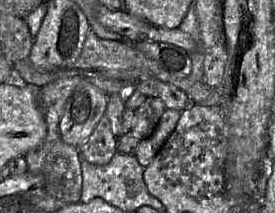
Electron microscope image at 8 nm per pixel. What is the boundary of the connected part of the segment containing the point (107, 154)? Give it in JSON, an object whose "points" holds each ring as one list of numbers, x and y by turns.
{"points":[[104,115,89,138,78,147,81,159,95,165,108,164,117,152,117,139]]}

